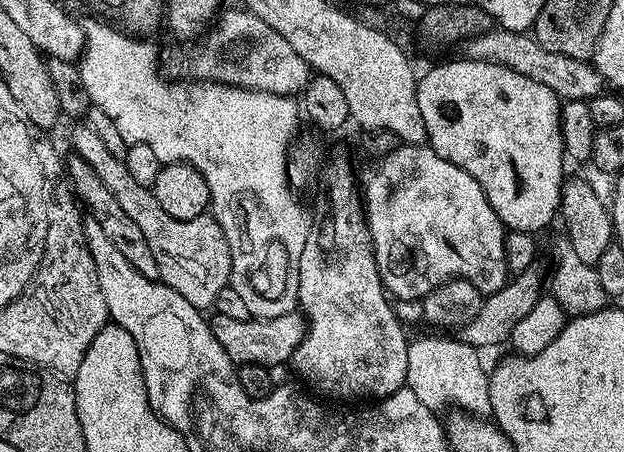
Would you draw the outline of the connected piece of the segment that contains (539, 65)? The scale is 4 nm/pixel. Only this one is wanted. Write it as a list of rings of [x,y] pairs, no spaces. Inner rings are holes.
[[[492,28],[485,34],[468,39],[464,46],[464,57],[503,64],[515,72],[523,72],[523,76],[531,76],[531,80],[547,84],[547,88],[551,88],[551,92],[555,92],[557,97],[565,102],[584,102],[602,93],[607,86],[596,66],[588,61],[580,62],[571,56],[559,56],[559,52],[547,52],[547,48],[543,48],[543,44],[539,44],[537,39],[528,33]]]

